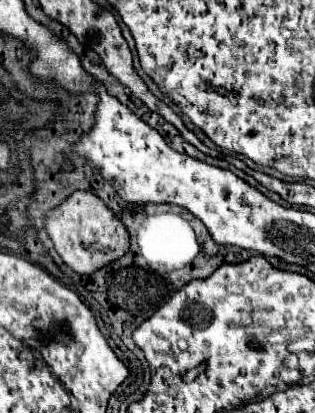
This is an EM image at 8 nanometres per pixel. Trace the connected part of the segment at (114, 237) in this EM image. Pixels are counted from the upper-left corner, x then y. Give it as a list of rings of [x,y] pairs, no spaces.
[[[73,192],[45,218],[45,228],[63,262],[77,274],[93,274],[129,252],[129,232],[123,222],[93,192]]]

